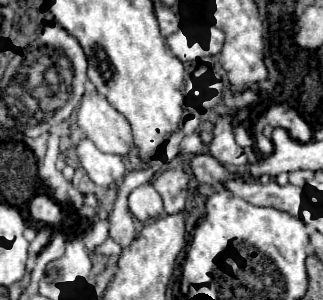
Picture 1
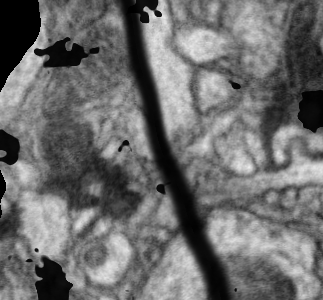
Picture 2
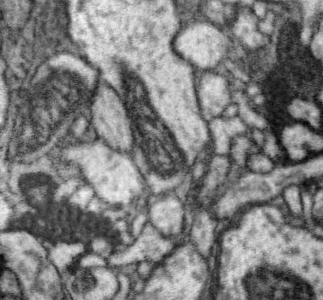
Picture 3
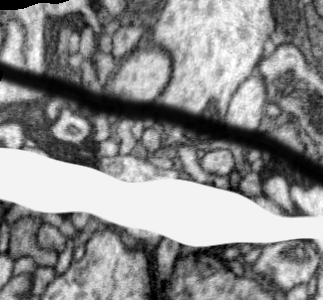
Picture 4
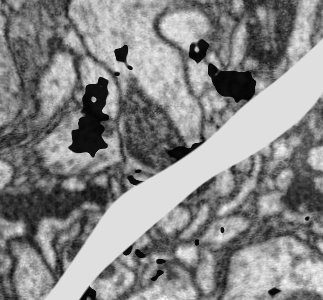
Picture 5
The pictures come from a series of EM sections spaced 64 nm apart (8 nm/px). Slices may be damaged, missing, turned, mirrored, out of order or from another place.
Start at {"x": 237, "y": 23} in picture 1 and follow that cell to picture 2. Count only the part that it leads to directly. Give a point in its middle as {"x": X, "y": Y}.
{"x": 248, "y": 21}

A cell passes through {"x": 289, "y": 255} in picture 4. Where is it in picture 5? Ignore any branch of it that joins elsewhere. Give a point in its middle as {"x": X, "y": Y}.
{"x": 107, "y": 278}

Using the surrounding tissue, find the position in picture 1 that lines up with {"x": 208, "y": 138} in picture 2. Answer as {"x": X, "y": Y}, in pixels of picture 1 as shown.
{"x": 197, "y": 134}

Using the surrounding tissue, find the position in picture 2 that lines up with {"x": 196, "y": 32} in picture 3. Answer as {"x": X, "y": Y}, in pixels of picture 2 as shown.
{"x": 189, "y": 34}

